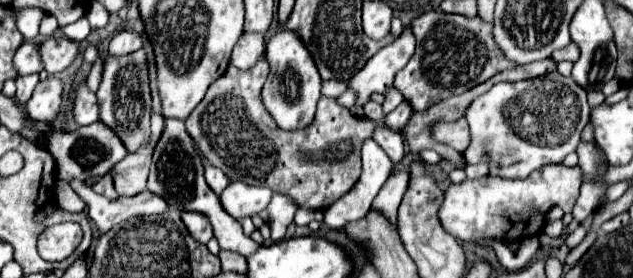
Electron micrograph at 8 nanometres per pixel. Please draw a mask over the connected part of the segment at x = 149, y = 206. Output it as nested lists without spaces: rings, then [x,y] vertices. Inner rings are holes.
[[[73,179],[69,181],[69,185],[87,203],[87,211],[89,211],[87,215],[103,233],[129,217],[159,215],[167,209],[165,199],[151,191],[143,191],[133,197],[119,197],[115,201],[109,201],[107,197],[97,195],[85,181]]]

